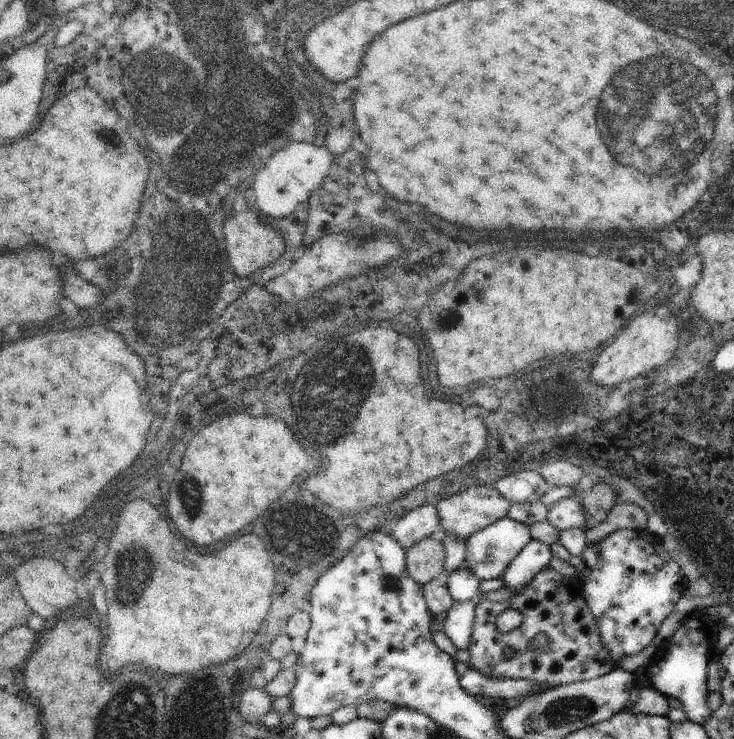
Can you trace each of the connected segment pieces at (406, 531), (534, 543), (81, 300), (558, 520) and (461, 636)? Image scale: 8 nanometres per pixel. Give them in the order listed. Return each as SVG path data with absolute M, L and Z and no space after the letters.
M421 506L409 514L405 514L391 530L391 536L399 542L399 546L407 552L419 540L439 534L439 516L437 506Z
M531 540L527 542L527 546L523 546L523 550L513 558L511 566L507 566L507 570L503 572L503 582L509 590L521 594L525 592L525 588L529 586L529 582L549 566L553 554L551 548L539 540Z
M65 270L63 274L63 294L73 300L73 304L77 308L91 308L91 306L99 306L105 300L105 294L101 288L95 288L93 284L85 282L83 278L79 278L79 274L75 270Z
M563 498L559 500L553 508L549 508L547 520L559 530L587 530L589 528L589 520L585 518L583 506L579 504L577 498Z
M477 600L453 602L453 606L447 612L443 632L459 652L469 652L475 608L477 608Z

